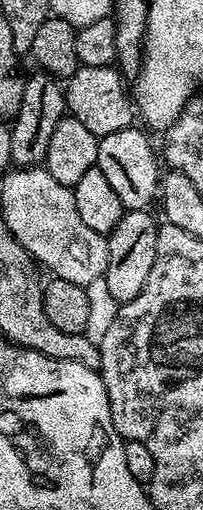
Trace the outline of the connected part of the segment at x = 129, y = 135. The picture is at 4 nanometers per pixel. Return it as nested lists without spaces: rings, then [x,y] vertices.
[[[130,126],[123,130],[115,130],[115,134],[107,134],[100,137],[97,142],[97,163],[95,167],[103,174],[103,178],[107,178],[108,184],[114,188],[115,194],[119,198],[119,202],[123,205],[126,212],[144,212],[150,207],[149,203],[154,203],[158,197],[161,187],[161,178],[163,168],[159,162],[159,152],[153,149],[153,144],[149,141],[150,133],[141,126]]]

